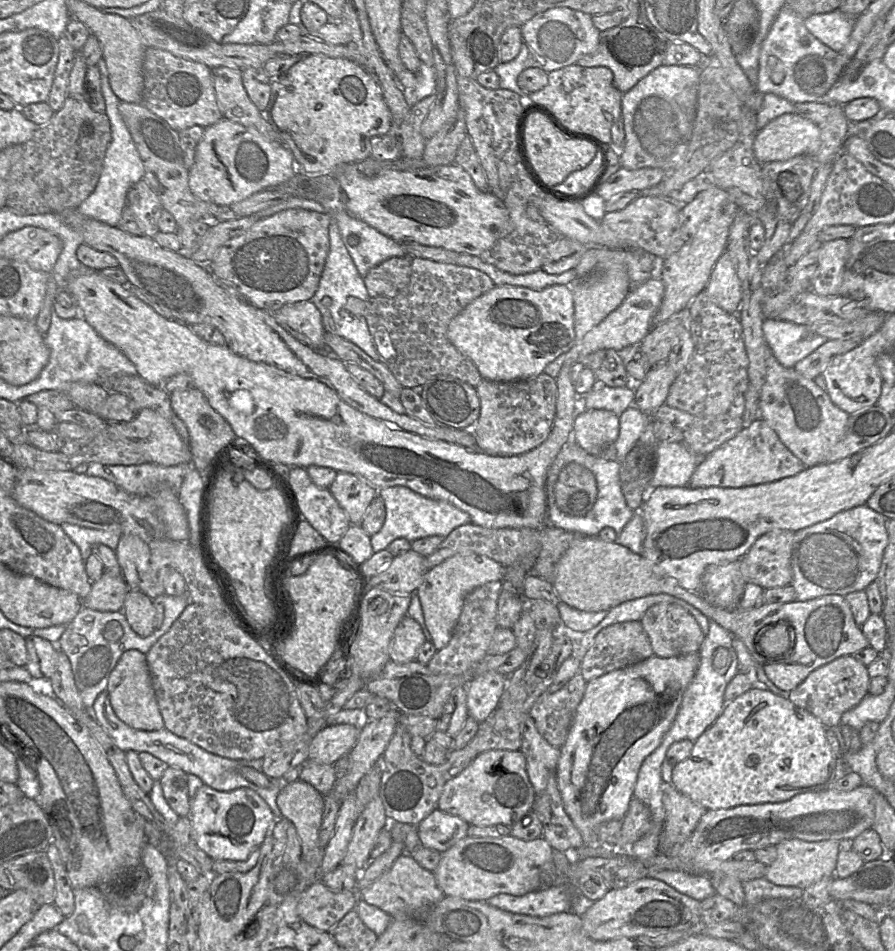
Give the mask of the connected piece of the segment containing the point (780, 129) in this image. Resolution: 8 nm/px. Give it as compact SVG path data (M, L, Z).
M794 113L783 114L758 131L754 155L763 165L799 155L815 157L821 146L820 126Z

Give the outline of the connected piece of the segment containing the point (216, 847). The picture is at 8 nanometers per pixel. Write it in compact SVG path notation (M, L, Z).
M204 784L191 799L189 820L192 841L213 861L242 861L259 849L275 817L267 803L249 788L220 792Z

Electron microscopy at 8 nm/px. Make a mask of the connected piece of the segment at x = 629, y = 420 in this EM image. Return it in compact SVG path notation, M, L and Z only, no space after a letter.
M634 404L628 406L619 417L619 435L613 446L616 449L616 461L622 463L646 426L651 422L651 418Z

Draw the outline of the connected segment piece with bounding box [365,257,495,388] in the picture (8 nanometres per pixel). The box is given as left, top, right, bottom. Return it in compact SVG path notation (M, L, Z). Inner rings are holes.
M413 257L410 282L405 290L396 297L378 296L367 300L369 309L365 318L376 351L380 356L379 362L389 368L403 388L423 386L438 375L452 376L476 388L482 377L473 362L449 341L447 330L455 316L494 286L492 279L477 269Z

